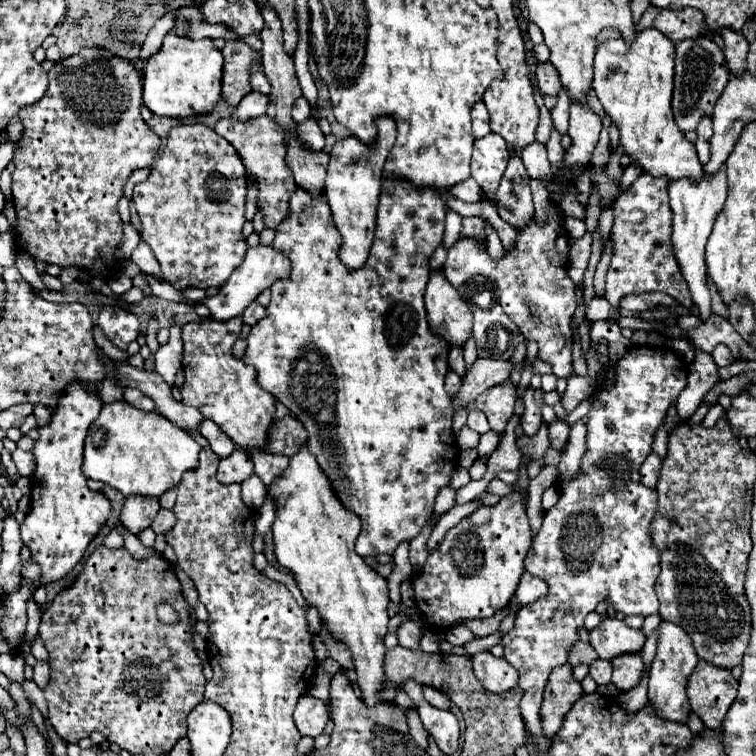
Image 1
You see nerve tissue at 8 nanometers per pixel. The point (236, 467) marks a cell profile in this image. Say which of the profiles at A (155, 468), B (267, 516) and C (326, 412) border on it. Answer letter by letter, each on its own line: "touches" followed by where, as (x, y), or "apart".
A: apart
B: apart
C: apart

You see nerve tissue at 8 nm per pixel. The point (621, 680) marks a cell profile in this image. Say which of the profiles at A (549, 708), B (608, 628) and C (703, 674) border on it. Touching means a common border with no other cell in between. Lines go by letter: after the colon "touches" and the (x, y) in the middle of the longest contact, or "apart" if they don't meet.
A: apart
B: touches (624, 652)
C: apart

